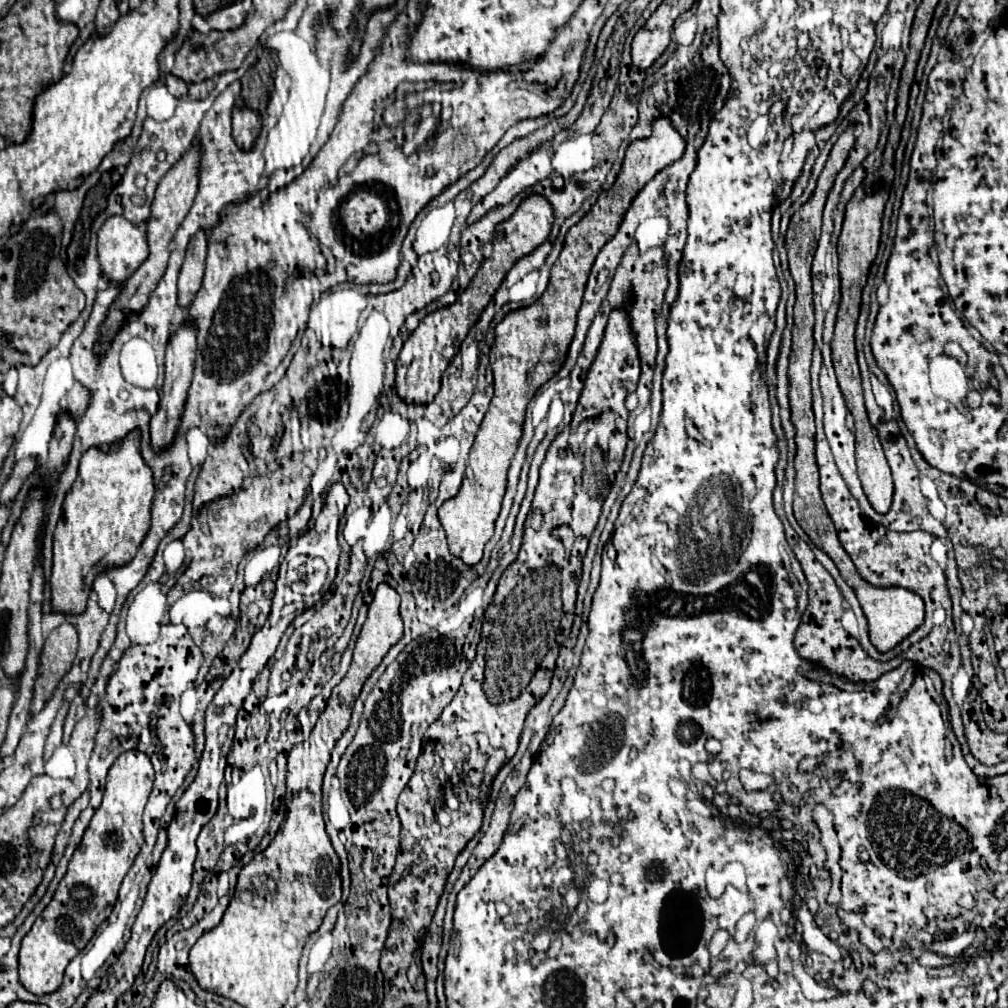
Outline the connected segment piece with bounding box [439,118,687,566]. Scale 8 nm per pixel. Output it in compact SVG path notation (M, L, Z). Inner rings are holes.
M659 118L653 124L653 134L629 144L623 160L623 168L613 188L599 194L597 202L583 216L581 222L569 228L563 250L551 268L549 286L543 296L531 306L513 310L495 328L495 346L491 348L491 370L495 376L495 396L479 426L475 444L469 452L465 478L455 498L449 498L439 508L439 520L447 532L449 550L465 564L473 566L483 558L483 548L493 536L493 526L499 516L499 508L505 496L509 462L517 450L521 428L525 420L525 408L533 394L549 382L565 364L569 344L575 336L577 312L583 302L583 292L591 266L599 250L617 234L627 208L633 198L645 188L645 184L663 168L673 164L685 154L685 138L671 126L669 118Z

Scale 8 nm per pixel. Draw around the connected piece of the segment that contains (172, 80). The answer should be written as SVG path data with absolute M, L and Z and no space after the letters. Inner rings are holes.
M167 74L167 88L175 98L183 98L187 94L187 84L183 80L179 80L177 76Z

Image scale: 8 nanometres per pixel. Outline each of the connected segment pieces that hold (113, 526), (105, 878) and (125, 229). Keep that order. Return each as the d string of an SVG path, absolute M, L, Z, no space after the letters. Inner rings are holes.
M131 432L111 450L91 448L83 454L79 476L65 498L63 518L53 536L53 574L49 580L53 612L83 612L95 578L135 558L151 526L153 494L151 470L139 454L139 432Z
M139 750L123 752L109 768L103 802L93 814L53 902L21 942L19 980L31 994L45 996L59 990L67 964L87 946L99 924L107 920L117 902L119 886L143 844L143 808L151 794L153 778L151 760Z
M111 216L97 234L101 270L113 284L123 284L149 256L147 234L123 216Z

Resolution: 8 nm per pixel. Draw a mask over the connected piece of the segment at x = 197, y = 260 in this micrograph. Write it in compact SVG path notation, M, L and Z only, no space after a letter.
M201 230L189 242L185 262L179 272L179 306L183 310L195 300L201 288L205 272L205 256L207 256L207 234Z

